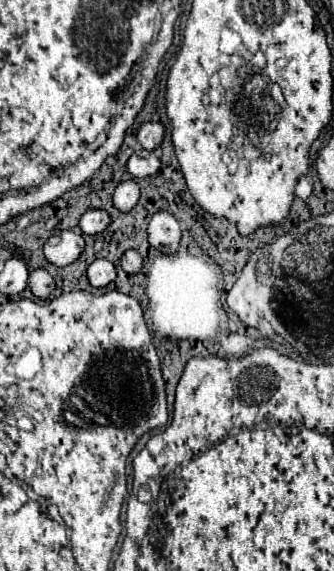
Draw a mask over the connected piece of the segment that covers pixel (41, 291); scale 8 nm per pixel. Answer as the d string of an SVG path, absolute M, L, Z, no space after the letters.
M36 269L34 273L30 273L30 291L38 297L38 299L46 299L52 291L54 291L54 279L48 271L44 269Z

